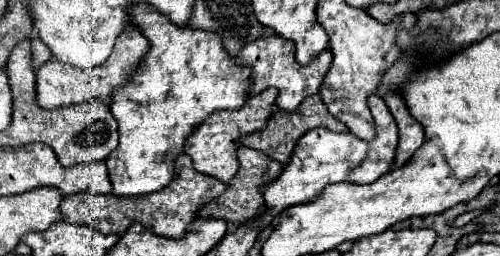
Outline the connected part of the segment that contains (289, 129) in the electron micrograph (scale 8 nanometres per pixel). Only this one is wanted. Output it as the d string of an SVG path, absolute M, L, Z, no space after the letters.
M314 93L314 95L306 97L306 99L298 105L298 109L292 111L292 113L288 113L288 111L274 111L272 117L266 121L266 127L264 127L262 131L254 131L254 133L248 133L248 135L240 135L240 143L242 143L244 147L252 147L252 149L258 149L258 151L266 153L270 159L274 159L274 161L278 161L278 163L284 165L284 163L288 163L288 159L290 159L292 151L294 151L296 141L298 141L308 129L314 129L314 127L320 127L320 125L328 127L330 131L338 131L338 133L348 131L344 123L340 123L338 119L334 119L334 115L330 115L330 111L328 111L326 105L322 103L320 95Z

